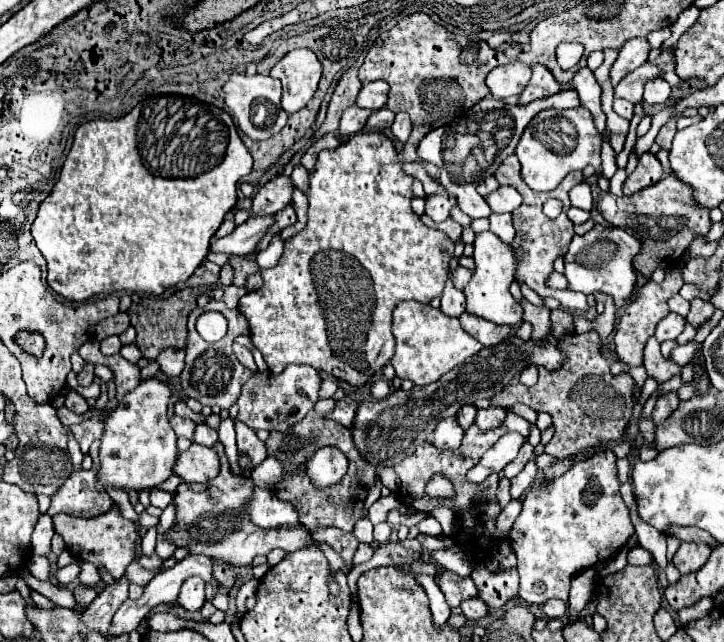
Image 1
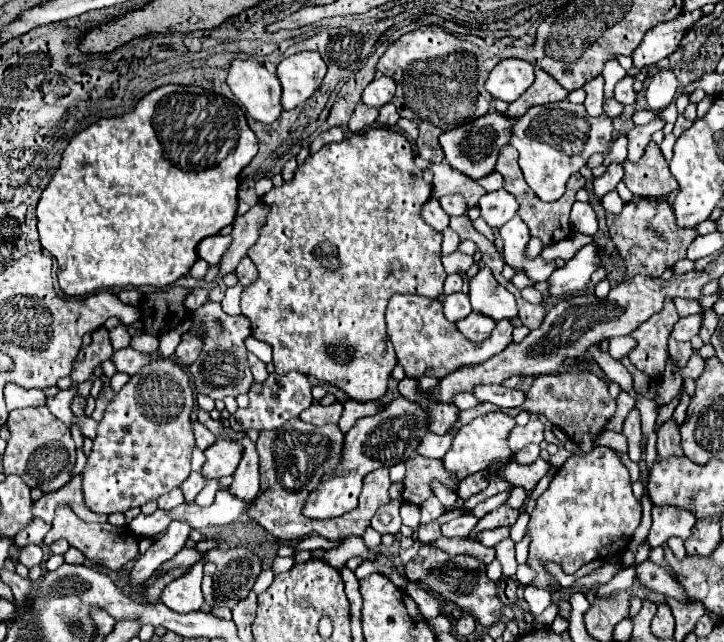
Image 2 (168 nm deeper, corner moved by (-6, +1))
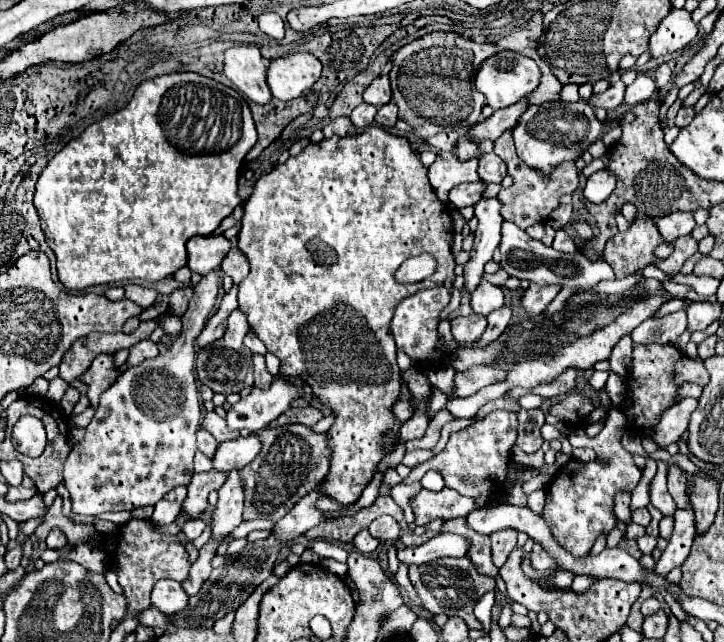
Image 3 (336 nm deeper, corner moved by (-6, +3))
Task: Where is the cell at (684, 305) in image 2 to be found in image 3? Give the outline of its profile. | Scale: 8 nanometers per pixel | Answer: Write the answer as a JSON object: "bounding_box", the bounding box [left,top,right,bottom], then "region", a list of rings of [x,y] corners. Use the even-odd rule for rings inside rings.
{"bounding_box":[630,309,686,345],"region":[[[680,309],[676,313],[664,315],[660,319],[648,319],[638,325],[630,337],[636,345],[650,345],[650,343],[664,343],[674,345],[676,339],[686,331],[686,311]]]}

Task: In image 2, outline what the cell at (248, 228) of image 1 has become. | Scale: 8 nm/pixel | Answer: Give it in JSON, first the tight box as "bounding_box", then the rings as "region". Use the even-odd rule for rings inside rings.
{"bounding_box":[198,235,230,265],"region":[[[212,235],[212,237],[206,237],[198,245],[198,255],[202,259],[206,259],[210,265],[214,265],[224,257],[228,247],[230,247],[230,235],[226,235],[226,237],[224,235]]]}

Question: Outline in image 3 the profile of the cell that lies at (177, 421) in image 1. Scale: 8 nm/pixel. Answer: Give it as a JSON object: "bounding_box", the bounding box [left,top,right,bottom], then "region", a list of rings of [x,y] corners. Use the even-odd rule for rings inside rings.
{"bounding_box":[198,429,218,459],"region":[[[200,429],[200,431],[198,431],[198,449],[200,449],[208,459],[212,459],[214,453],[216,453],[216,447],[218,447],[218,441],[216,441],[208,431]]]}

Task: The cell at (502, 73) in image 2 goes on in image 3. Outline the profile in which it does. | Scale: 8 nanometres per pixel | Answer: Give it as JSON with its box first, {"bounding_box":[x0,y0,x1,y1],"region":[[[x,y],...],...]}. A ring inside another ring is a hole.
{"bounding_box":[474,51,542,109],"region":[[[502,51],[502,53],[492,55],[490,59],[482,61],[482,67],[474,79],[474,85],[486,97],[486,105],[490,105],[492,109],[504,109],[504,107],[510,107],[510,105],[518,103],[520,99],[528,97],[538,87],[540,75],[542,73],[540,73],[534,59],[524,57],[520,53],[514,53],[514,51]],[[500,61],[512,61],[512,67],[510,69],[498,69]]]}

